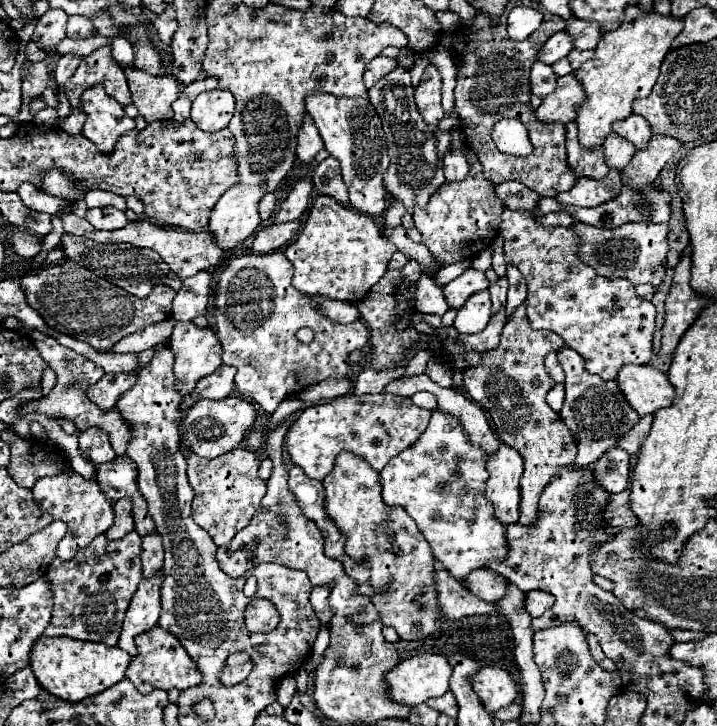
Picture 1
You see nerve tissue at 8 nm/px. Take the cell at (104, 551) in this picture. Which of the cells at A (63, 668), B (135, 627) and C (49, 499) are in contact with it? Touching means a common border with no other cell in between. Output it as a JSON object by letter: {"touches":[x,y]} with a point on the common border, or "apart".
{"A":{"touches":[80,639]},"B":{"touches":[126,609]},"C":{"touches":[79,550]}}

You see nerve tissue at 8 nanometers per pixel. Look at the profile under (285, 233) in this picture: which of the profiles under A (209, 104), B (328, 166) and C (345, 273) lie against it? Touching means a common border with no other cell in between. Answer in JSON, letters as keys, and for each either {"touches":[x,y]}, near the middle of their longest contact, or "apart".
{"A":"apart","B":"apart","C":{"touches":[292,240]}}

